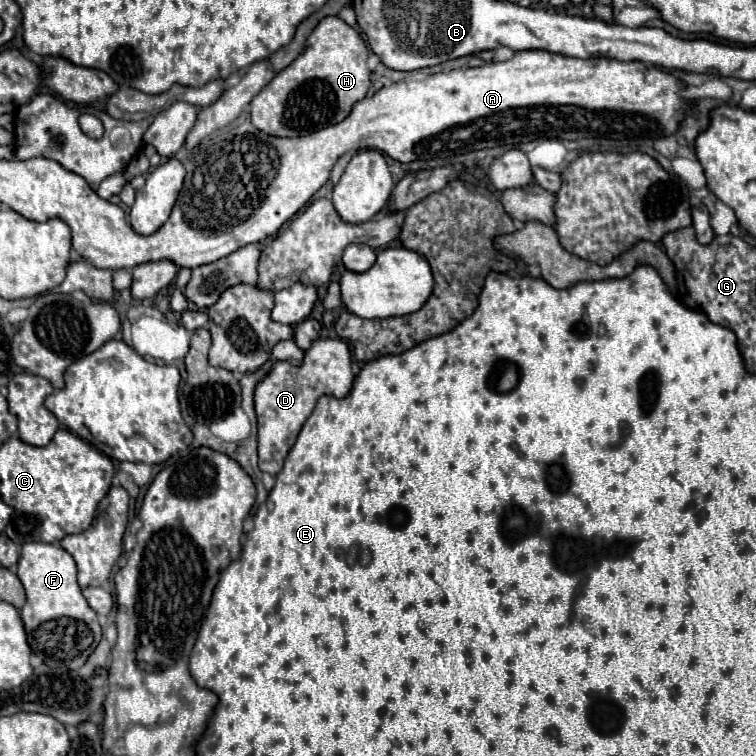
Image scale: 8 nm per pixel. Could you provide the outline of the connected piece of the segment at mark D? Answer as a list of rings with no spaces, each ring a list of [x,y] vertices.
[[[316,340],[310,350],[306,350],[304,362],[292,366],[288,362],[276,362],[272,372],[256,388],[256,416],[258,416],[258,456],[260,470],[276,476],[282,470],[284,458],[290,452],[296,436],[312,414],[316,400],[324,394],[334,398],[344,398],[352,390],[354,372],[350,348],[344,340]]]

